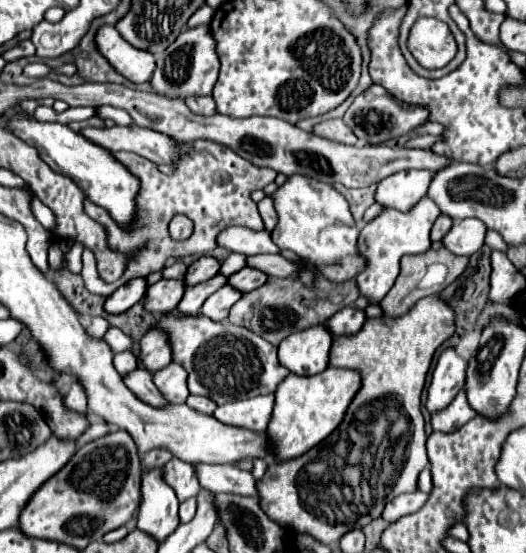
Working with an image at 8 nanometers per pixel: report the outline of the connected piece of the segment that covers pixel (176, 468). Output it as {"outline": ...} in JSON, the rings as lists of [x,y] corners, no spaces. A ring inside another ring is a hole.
{"outline":[[[172,457],[170,463],[166,463],[166,467],[162,469],[162,479],[174,489],[180,503],[190,497],[196,497],[200,491],[200,485],[198,485],[192,465],[184,463],[176,457]]]}

